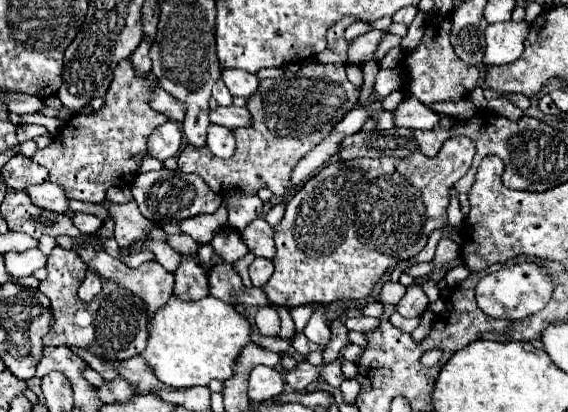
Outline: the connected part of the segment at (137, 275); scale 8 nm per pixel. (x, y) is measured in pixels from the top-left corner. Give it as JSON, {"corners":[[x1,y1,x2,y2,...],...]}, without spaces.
{"corners":[[80,246,76,248,76,254,92,268,96,268,100,272,102,278,110,280,110,282,116,282,118,286,126,288,128,292,132,292,134,296,138,296,144,306,146,306,146,312,148,312,148,324,152,324,152,318,156,314,156,310,160,306,164,306,164,302,168,302,170,294,172,294,172,288,174,288,174,274,170,274,168,270,164,270,158,262,146,262,142,264,140,268,128,268,126,264,122,264,118,258,112,258,110,254,106,252,94,252,92,248,86,248,86,246]]}

